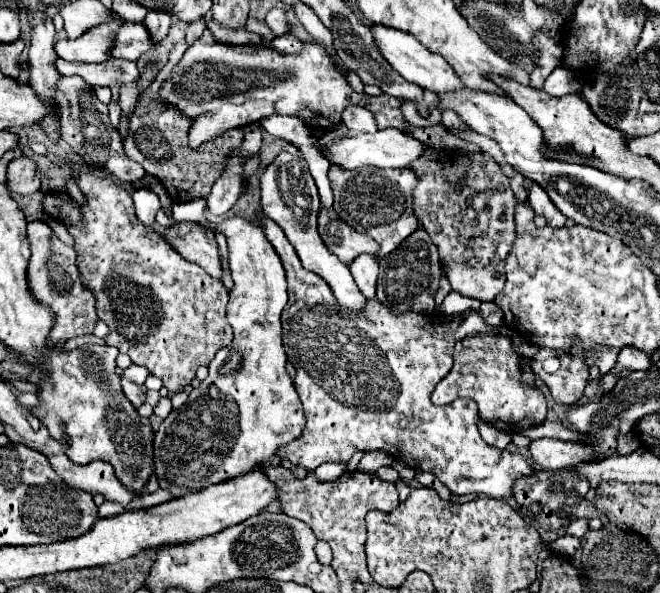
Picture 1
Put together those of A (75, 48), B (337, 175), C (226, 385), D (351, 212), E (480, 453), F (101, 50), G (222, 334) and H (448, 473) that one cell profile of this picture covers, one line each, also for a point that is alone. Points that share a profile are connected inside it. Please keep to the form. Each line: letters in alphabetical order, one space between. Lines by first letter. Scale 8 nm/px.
A F
B D
C
E H
G

